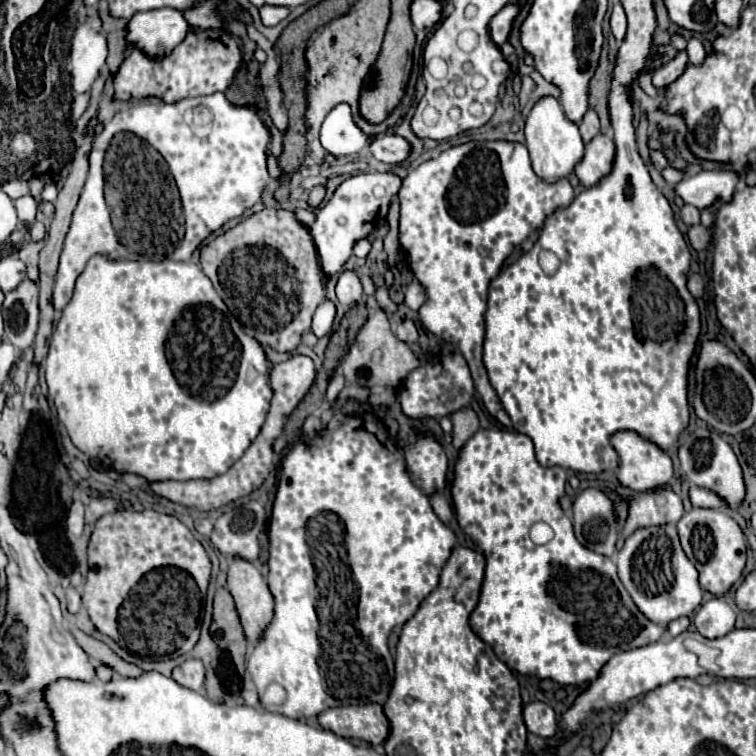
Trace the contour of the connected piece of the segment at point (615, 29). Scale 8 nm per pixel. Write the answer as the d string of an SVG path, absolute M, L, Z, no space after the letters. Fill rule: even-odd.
M614 4L614 8L612 8L612 14L610 14L610 30L612 30L614 38L618 42L622 42L622 38L626 34L626 14L624 14L624 8L620 4Z

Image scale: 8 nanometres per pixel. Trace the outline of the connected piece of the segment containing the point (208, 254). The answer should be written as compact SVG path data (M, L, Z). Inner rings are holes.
M264 208L262 212L256 212L252 216L248 216L246 220L238 222L234 228L230 228L228 232L220 234L218 238L206 242L200 250L200 268L204 270L204 274L212 280L218 296L222 296L222 300L226 302L226 306L236 314L238 322L242 324L244 332L248 336L254 336L254 340L258 340L262 346L270 346L278 352L294 352L300 344L300 338L302 334L306 334L310 330L310 320L312 320L312 314L316 310L316 306L326 298L326 274L322 272L322 268L318 268L318 252L314 252L314 240L310 240L310 230L296 220L296 214L294 210L284 210L284 208Z

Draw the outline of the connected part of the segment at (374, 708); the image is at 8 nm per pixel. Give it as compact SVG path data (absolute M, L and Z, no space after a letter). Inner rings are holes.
M380 704L328 708L318 716L318 722L342 738L366 740L372 746L384 744L390 732L390 722Z

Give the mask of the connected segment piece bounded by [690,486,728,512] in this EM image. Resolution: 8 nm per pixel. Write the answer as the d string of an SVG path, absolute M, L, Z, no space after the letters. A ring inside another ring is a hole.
M690 486L690 502L694 508L720 508L720 510L726 510L726 504L714 494L710 494L708 490L704 488L698 488L698 486Z

